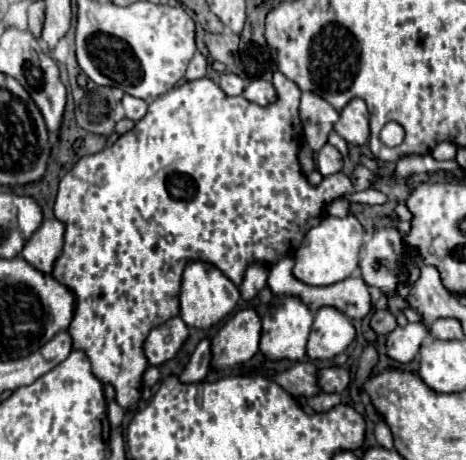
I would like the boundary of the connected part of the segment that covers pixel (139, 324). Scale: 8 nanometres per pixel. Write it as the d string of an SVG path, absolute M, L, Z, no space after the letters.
M282 76L280 86L278 86L278 78L274 78L274 86L278 90L278 100L276 104L270 104L270 106L252 104L244 96L226 96L222 88L210 78L200 78L200 80L186 82L182 86L176 86L170 92L158 96L148 106L146 116L140 122L136 122L136 126L130 132L120 136L114 146L104 148L102 152L92 154L92 156L82 156L76 162L76 166L60 182L60 190L58 190L56 204L54 204L54 214L60 222L66 224L66 234L64 234L64 250L62 250L62 256L56 260L56 268L52 276L60 284L66 284L76 296L76 314L74 314L74 320L70 322L68 332L74 340L74 350L86 352L92 364L92 374L100 382L104 384L110 382L116 388L116 402L126 410L134 408L140 398L140 380L142 380L144 370L148 368L146 356L142 352L142 344L148 332L154 326L162 324L164 320L178 316L178 292L180 292L180 280L182 280L182 270L186 262L190 260L210 262L216 268L220 268L236 286L240 286L248 264L266 262L266 266L272 266L282 256L292 256L294 250L300 246L302 238L306 236L306 232L314 228L316 224L320 224L320 220L324 218L324 212L320 212L320 208L344 196L344 192L356 190L354 182L342 172L338 172L336 176L328 176L328 180L322 180L318 188L312 188L308 184L306 176L300 172L300 166L298 166L298 148L300 148L298 136L302 132L302 124L298 118L298 104L300 104L302 92L298 84L288 80L286 76Z

